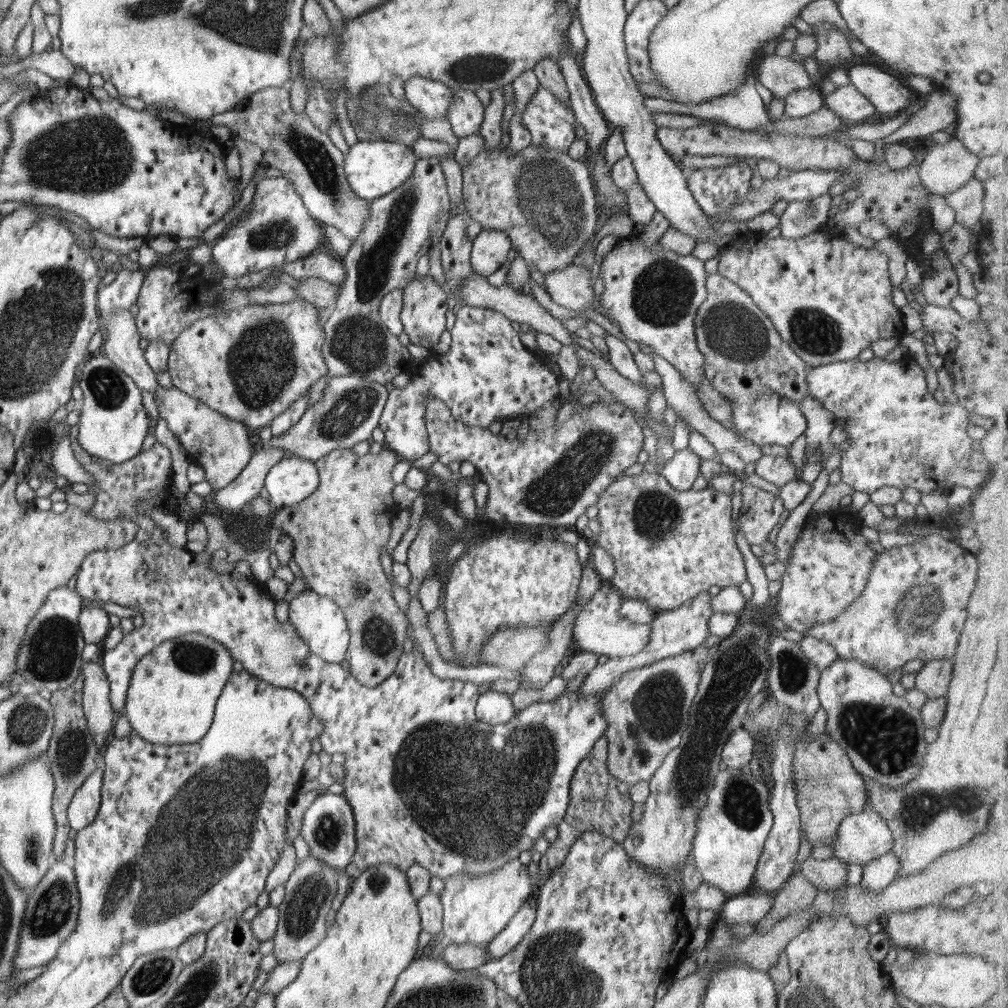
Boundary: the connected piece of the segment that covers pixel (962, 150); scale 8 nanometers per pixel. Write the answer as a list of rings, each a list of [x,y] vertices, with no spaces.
[[[953,137],[947,144],[935,144],[925,151],[919,175],[932,193],[950,194],[974,178],[979,161],[979,156]]]

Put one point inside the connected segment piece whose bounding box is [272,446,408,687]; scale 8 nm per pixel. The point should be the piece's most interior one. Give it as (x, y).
(338, 532)

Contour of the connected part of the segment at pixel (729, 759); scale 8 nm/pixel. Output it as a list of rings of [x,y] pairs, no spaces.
[[[740,726],[728,737],[723,746],[721,759],[730,768],[747,768],[752,760],[752,754],[754,754],[754,740],[750,733]]]

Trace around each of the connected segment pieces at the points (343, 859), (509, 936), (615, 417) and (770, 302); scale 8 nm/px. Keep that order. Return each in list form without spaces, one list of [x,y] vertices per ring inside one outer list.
[[[322,791],[304,812],[300,835],[308,845],[309,856],[321,860],[336,873],[343,874],[355,854],[355,821],[352,807],[342,794]]]
[[[525,903],[509,920],[504,930],[488,946],[489,958],[498,959],[514,949],[528,934],[536,918],[537,906]]]
[[[432,394],[424,395],[422,397],[422,405],[424,406],[425,425],[427,433],[429,434],[429,452],[438,456],[438,461],[443,465],[448,465],[453,461],[469,461],[476,466],[476,472],[480,474],[480,478],[483,482],[486,482],[489,486],[489,495],[487,499],[486,513],[488,518],[497,523],[510,522],[510,524],[528,524],[528,526],[570,526],[573,527],[576,524],[576,519],[581,514],[586,512],[586,508],[594,506],[598,502],[598,497],[616,480],[620,477],[624,477],[624,472],[627,468],[634,465],[638,460],[638,453],[642,450],[644,435],[642,434],[642,427],[638,424],[635,416],[628,410],[628,408],[617,403],[605,403],[598,402],[592,404],[590,407],[575,405],[574,414],[566,422],[562,422],[562,426],[558,426],[555,429],[554,425],[541,430],[540,433],[536,430],[530,430],[526,439],[523,442],[514,439],[514,441],[508,440],[499,434],[492,434],[487,429],[482,429],[476,426],[466,426],[460,420],[456,421],[452,416],[450,408],[444,404],[440,399],[433,397]]]
[[[818,230],[794,240],[769,238],[762,233],[762,238],[752,238],[748,246],[740,245],[740,250],[736,240],[720,255],[717,272],[750,295],[782,340],[809,368],[857,359],[876,340],[893,338],[903,319],[901,310],[893,303],[888,255]]]

